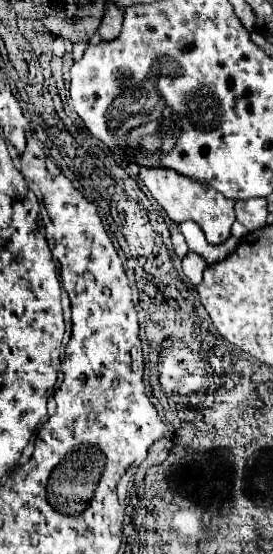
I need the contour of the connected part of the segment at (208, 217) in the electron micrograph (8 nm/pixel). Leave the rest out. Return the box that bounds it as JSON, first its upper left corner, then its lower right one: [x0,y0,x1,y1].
[139,169,235,245]

